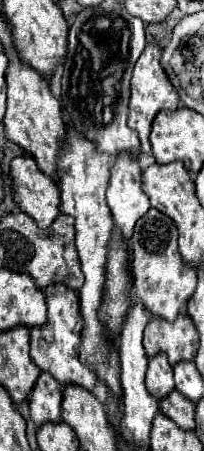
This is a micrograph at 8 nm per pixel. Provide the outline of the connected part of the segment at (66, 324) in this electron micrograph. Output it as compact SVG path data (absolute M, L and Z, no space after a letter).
M50 285L44 289L44 297L48 303L48 321L38 329L30 329L30 359L40 369L50 373L60 385L78 385L86 391L94 389L96 373L80 363L80 335L84 327L84 319L80 315L78 295L62 285Z

